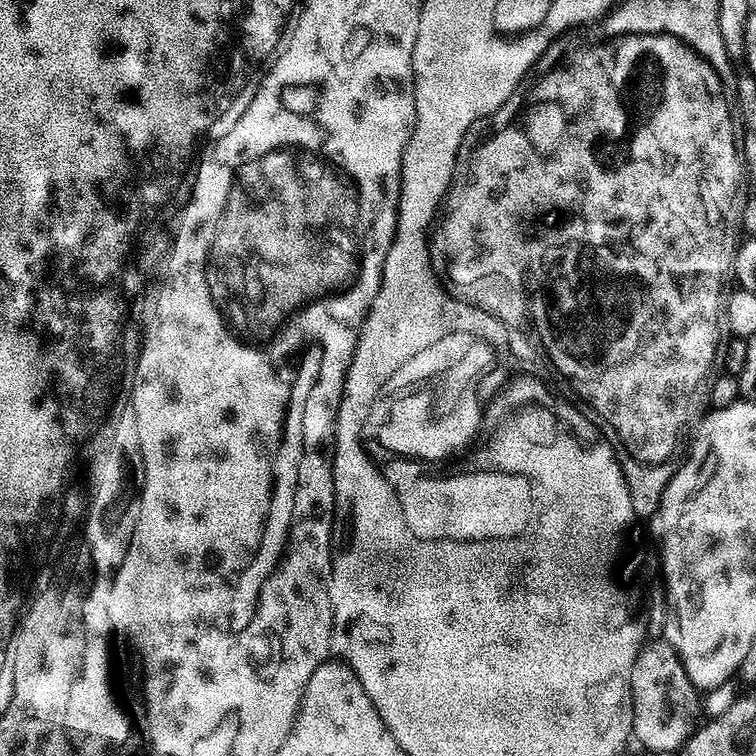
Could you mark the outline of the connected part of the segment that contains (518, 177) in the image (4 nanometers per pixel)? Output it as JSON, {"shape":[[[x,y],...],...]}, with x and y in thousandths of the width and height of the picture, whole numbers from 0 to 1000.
{"shape":[[[882,42],[876,45],[836,44],[832,48],[812,48],[795,52],[795,58],[778,58],[774,63],[767,63],[757,75],[747,78],[745,83],[730,91],[729,95],[718,97],[713,102],[705,116],[696,127],[697,142],[684,152],[677,163],[671,164],[664,172],[652,175],[649,180],[624,197],[616,205],[614,217],[603,217],[603,224],[598,231],[598,245],[590,250],[590,263],[585,271],[585,284],[575,292],[574,308],[570,316],[569,337],[573,351],[581,352],[583,358],[589,357],[595,349],[595,360],[606,373],[619,373],[622,368],[630,368],[643,360],[659,360],[667,362],[675,370],[690,370],[704,386],[706,386],[706,415],[709,415],[708,440],[713,464],[720,464],[725,470],[728,480],[735,485],[735,492],[741,497],[751,501],[751,508],[800,556],[808,571],[817,574],[823,590],[833,595],[833,601],[847,614],[881,614],[890,606],[889,597],[894,593],[894,586],[899,582],[899,570],[905,566],[905,560],[910,556],[910,538],[915,534],[915,522],[921,519],[921,512],[938,501],[937,491],[942,487],[942,480],[948,480],[950,460],[947,454],[952,450],[952,434],[955,439],[955,393],[959,390],[958,369],[968,365],[968,348],[974,340],[976,316],[974,317],[974,302],[976,307],[976,280],[968,276],[974,270],[974,242],[981,238],[981,206],[976,200],[976,175],[968,171],[971,164],[971,148],[963,144],[963,132],[958,111],[950,103],[950,98],[926,73],[915,65],[911,58],[905,58],[892,48],[885,48]]]}

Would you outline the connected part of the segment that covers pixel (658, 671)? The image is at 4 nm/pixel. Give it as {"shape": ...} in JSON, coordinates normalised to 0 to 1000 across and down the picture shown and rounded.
{"shape":[[[857,849],[848,857],[839,881],[833,886],[833,913],[836,914],[836,972],[840,983],[858,989],[862,995],[889,995],[903,991],[922,962],[921,946],[929,942],[927,917],[913,902],[897,865],[882,849]]]}

